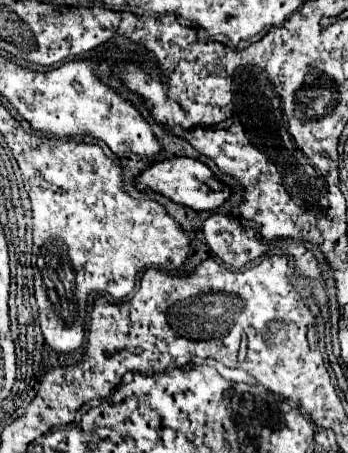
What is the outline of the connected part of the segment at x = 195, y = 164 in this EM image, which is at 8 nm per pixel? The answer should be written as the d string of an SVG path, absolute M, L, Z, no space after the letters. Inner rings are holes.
M172 157L172 159L166 159L166 161L150 165L146 171L142 171L136 177L136 189L138 191L146 191L148 189L148 191L160 193L160 195L172 199L174 203L190 207L194 211L216 209L230 195L230 189L226 185L222 185L202 161L190 159L190 157Z

